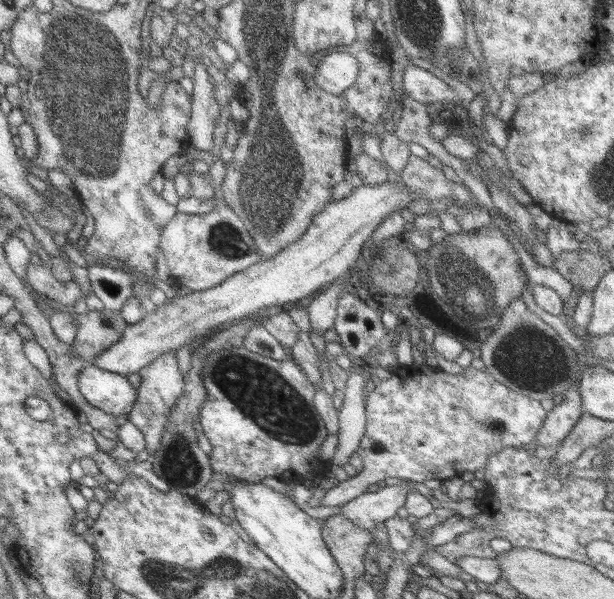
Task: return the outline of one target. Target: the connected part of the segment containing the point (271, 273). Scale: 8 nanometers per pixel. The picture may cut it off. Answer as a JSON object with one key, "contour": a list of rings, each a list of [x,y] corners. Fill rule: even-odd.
{"contour":[[[388,181],[360,184],[347,197],[338,201],[332,199],[319,214],[312,216],[308,228],[296,241],[272,257],[258,260],[214,287],[184,296],[176,295],[174,300],[167,300],[156,310],[143,314],[138,322],[126,324],[120,340],[96,357],[93,365],[126,377],[139,373],[163,354],[175,353],[193,340],[204,340],[218,329],[248,318],[264,307],[297,303],[320,287],[346,277],[358,262],[363,244],[380,221],[392,211],[406,209],[412,201],[410,190],[400,181],[396,184]]]}

